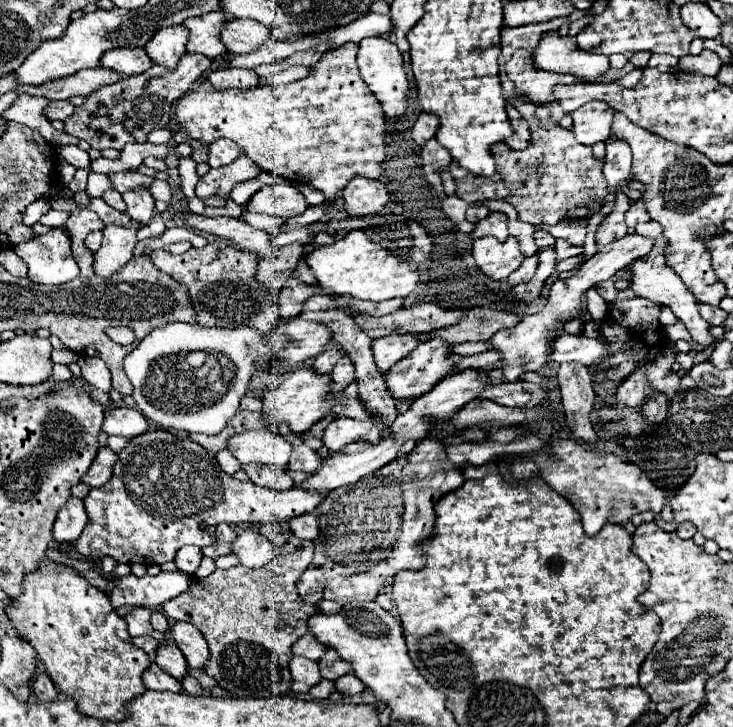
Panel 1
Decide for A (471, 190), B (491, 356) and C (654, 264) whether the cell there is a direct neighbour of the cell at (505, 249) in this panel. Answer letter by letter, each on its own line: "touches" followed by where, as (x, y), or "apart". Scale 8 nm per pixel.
A: apart
B: apart
C: apart

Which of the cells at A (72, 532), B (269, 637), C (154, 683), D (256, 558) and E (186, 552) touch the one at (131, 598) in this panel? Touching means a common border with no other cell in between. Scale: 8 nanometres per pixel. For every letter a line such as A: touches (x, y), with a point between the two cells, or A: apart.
A: apart
B: touches (178, 595)
C: apart
D: apart
E: touches (185, 573)

